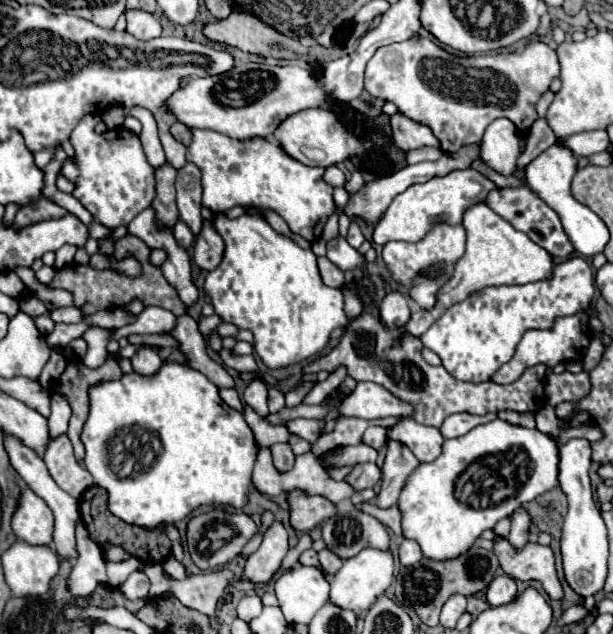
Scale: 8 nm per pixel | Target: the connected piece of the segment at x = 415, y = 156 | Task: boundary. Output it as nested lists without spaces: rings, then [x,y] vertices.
[[[434,147],[434,149],[416,149],[416,151],[410,151],[406,155],[406,159],[408,159],[410,165],[414,165],[414,163],[420,163],[420,161],[436,161],[440,155],[442,155],[442,151],[438,147]]]

